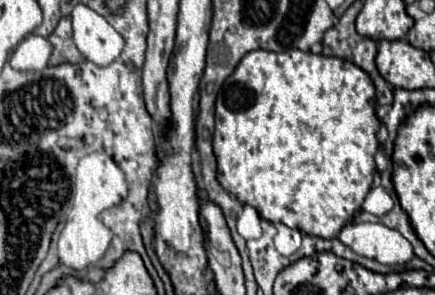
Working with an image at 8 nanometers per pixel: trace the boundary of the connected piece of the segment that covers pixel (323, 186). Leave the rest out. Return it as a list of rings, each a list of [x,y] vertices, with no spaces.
[[[254,50],[242,58],[236,72],[226,80],[224,88],[220,90],[216,98],[216,132],[214,132],[214,152],[218,158],[218,182],[230,192],[236,194],[242,204],[250,204],[258,210],[258,214],[268,222],[282,222],[290,228],[296,228],[310,236],[320,238],[336,238],[340,234],[340,228],[344,228],[354,214],[360,210],[366,194],[372,188],[372,180],[376,174],[374,154],[380,150],[378,130],[382,122],[376,116],[376,92],[370,76],[356,68],[356,64],[340,58],[300,52],[300,50],[288,50],[288,52],[268,52],[268,50]]]

